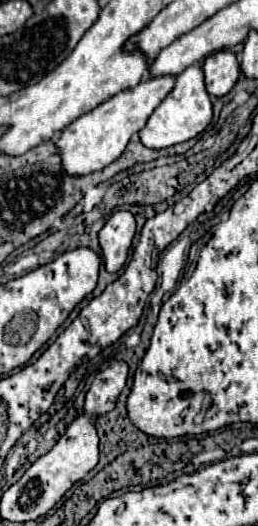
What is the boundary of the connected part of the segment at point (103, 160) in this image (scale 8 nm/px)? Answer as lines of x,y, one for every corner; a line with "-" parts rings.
173,75
141,81
137,87
113,95
109,101
97,105
93,111
81,115
71,125
67,125
57,139
57,147
65,171
69,175
87,175
113,163
127,147
131,135
139,133
145,127
147,119
151,117
155,107
159,107
159,103
171,93
173,85
175,85

